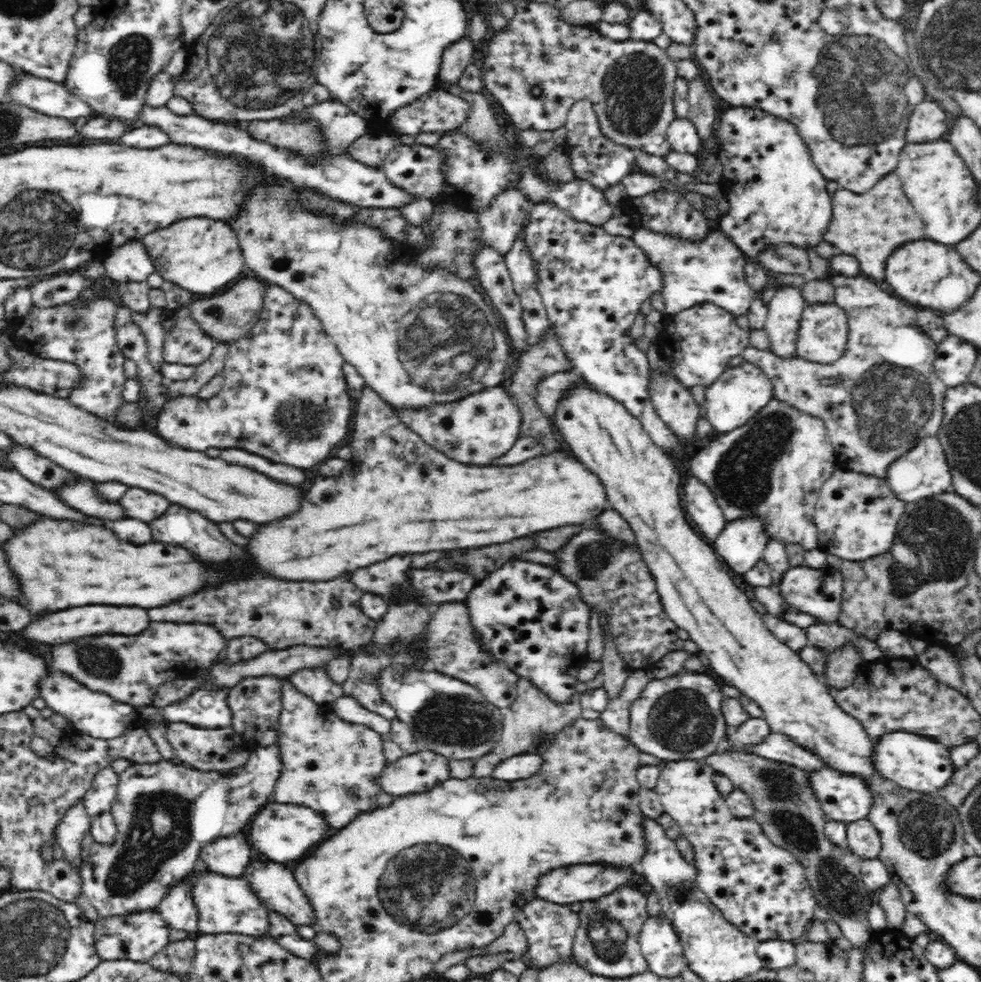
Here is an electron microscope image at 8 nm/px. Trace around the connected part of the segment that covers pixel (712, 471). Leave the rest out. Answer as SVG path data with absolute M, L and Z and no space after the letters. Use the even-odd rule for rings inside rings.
M772 398L741 427L724 433L698 451L690 461L690 476L701 480L716 499L727 523L746 517L758 517L769 540L782 542L785 547L798 544L807 552L817 549L819 536L814 523L815 504L822 485L838 468L836 455L822 419L790 407Z

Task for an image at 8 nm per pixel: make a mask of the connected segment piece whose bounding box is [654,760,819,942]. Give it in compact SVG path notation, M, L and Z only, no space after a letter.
M670 761L661 767L654 788L659 809L680 825L684 838L692 844L694 866L698 869L696 881L714 904L717 914L746 936L762 942L770 939L800 941L814 920L814 910L819 905L806 878L805 868L797 857L788 849L776 846L753 818L742 819L733 815L713 781L715 770L705 762Z

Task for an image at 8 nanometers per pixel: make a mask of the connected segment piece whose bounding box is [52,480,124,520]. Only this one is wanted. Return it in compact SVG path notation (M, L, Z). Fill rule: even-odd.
M78 480L78 482L68 483L58 492L52 492L57 495L70 508L80 510L82 514L104 518L104 520L120 520L124 518L124 510L120 504L108 504L104 502L101 496L96 494L97 490L94 484L98 482L88 482L88 480Z

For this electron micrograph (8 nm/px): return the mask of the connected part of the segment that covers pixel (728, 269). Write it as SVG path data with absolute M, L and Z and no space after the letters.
M635 229L631 239L662 272L661 295L667 315L683 312L694 304L714 303L737 319L748 316L750 305L759 297L745 279L744 268L749 258L717 230L709 229L704 240L686 240L674 239L674 236L662 235L652 229Z

